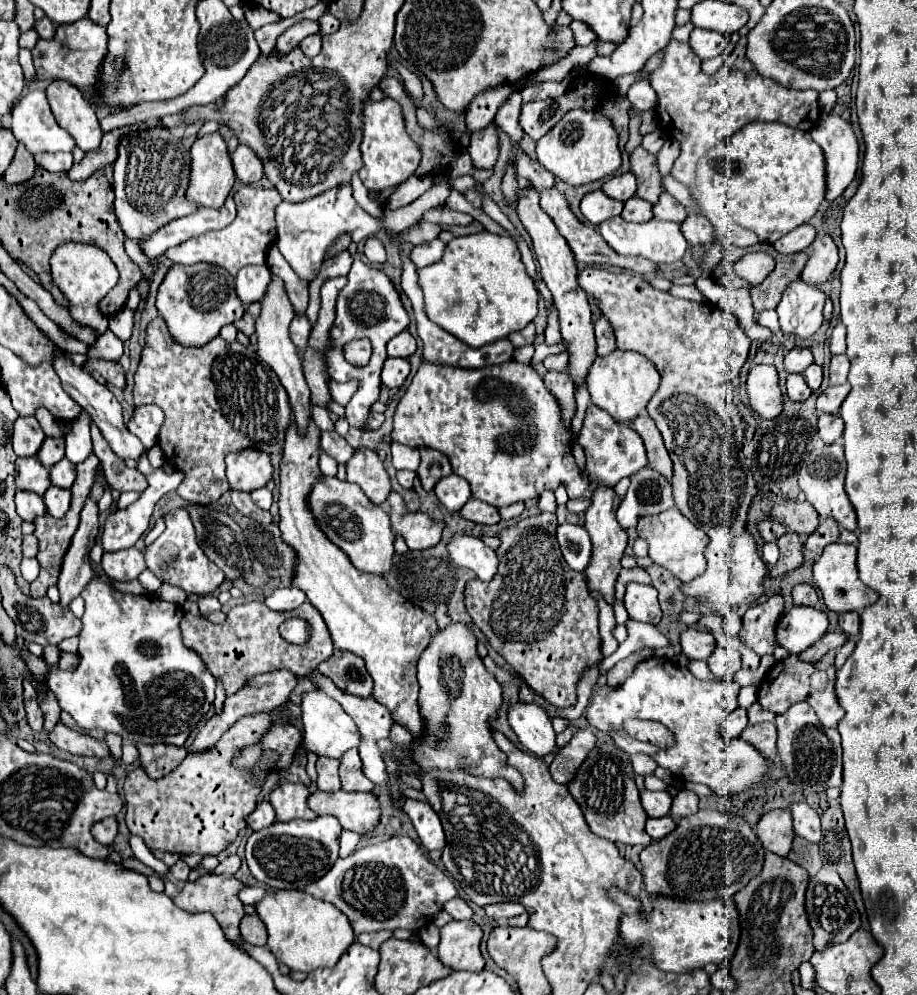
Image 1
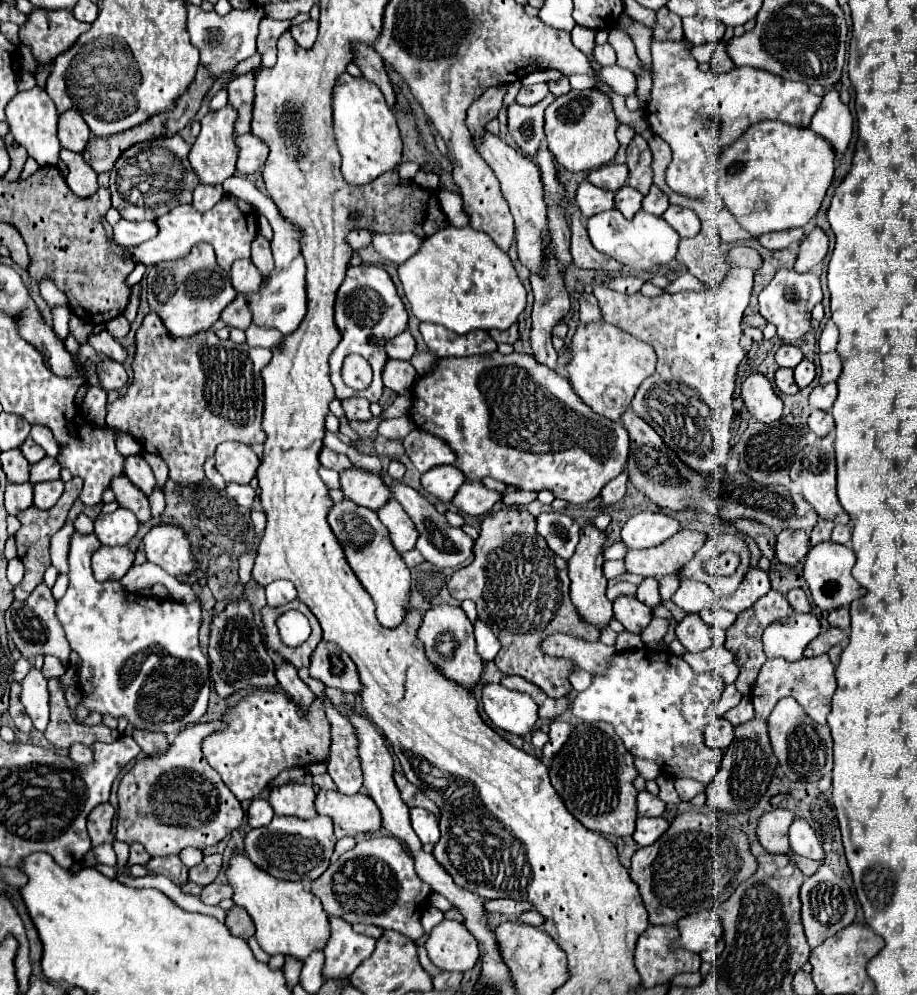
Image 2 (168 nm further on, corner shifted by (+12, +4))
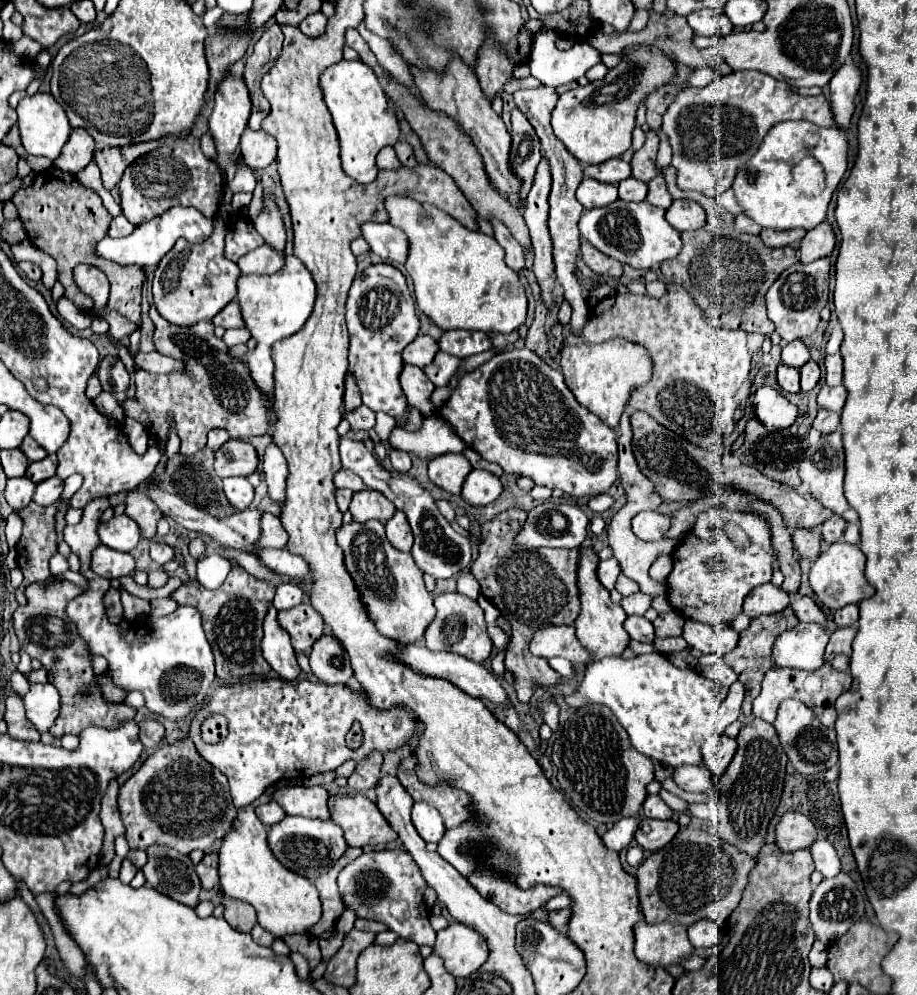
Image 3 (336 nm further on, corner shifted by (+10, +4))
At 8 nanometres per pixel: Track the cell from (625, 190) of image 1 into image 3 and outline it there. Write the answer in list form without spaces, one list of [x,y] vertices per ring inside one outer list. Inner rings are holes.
[[[607,160],[603,164],[593,164],[593,166],[585,166],[585,176],[595,178],[599,182],[607,182],[607,184],[619,184],[621,180],[631,176],[631,166],[621,160]]]

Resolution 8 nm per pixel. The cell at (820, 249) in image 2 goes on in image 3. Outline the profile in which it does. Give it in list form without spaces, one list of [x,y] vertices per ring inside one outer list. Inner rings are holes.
[[[821,222],[817,228],[805,234],[805,238],[801,240],[799,252],[803,262],[813,262],[813,260],[829,256],[833,248],[835,248],[835,232],[829,222]]]

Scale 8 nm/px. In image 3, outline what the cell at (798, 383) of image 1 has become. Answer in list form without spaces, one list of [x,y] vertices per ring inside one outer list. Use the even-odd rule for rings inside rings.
[[[781,364],[777,368],[777,382],[785,392],[799,392],[799,370]]]

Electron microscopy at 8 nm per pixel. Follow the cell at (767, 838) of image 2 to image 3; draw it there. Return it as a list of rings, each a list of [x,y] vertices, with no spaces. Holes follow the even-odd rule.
[[[787,812],[777,824],[777,846],[783,852],[795,852],[809,848],[817,840],[817,828],[813,822],[799,812]]]

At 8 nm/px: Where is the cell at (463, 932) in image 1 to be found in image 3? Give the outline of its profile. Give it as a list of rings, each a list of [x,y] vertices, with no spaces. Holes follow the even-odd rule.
[[[453,922],[445,930],[437,932],[433,950],[443,958],[445,968],[455,978],[467,978],[489,958],[487,942],[475,930],[459,922]]]

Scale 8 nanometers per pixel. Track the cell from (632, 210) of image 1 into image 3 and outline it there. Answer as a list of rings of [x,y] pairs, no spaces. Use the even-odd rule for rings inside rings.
[[[625,178],[623,182],[619,182],[619,198],[627,200],[627,202],[641,202],[647,196],[647,184],[631,178]]]

